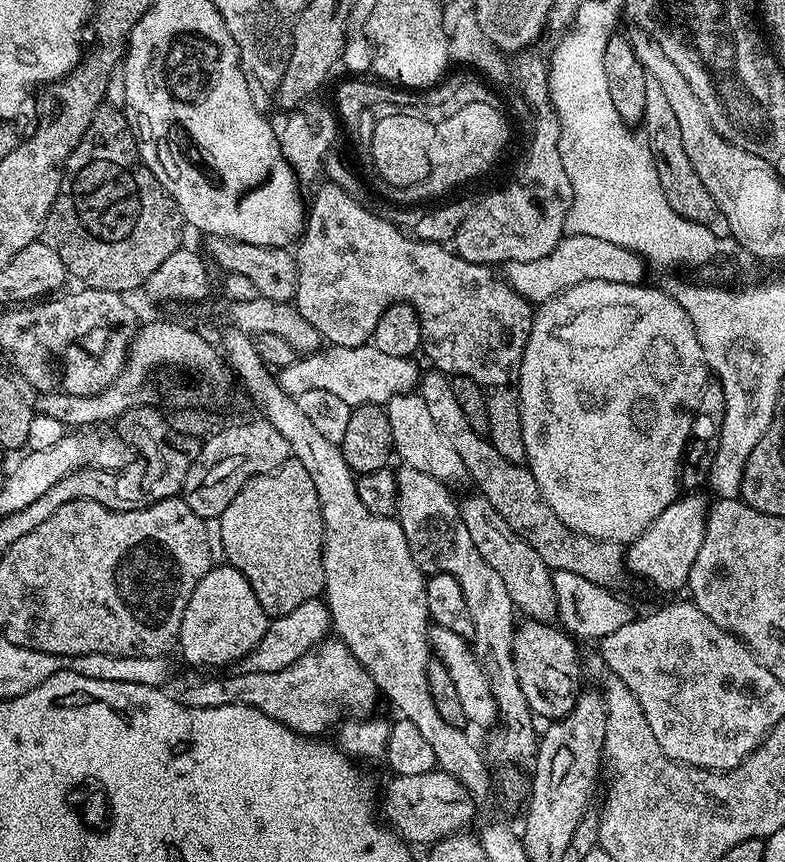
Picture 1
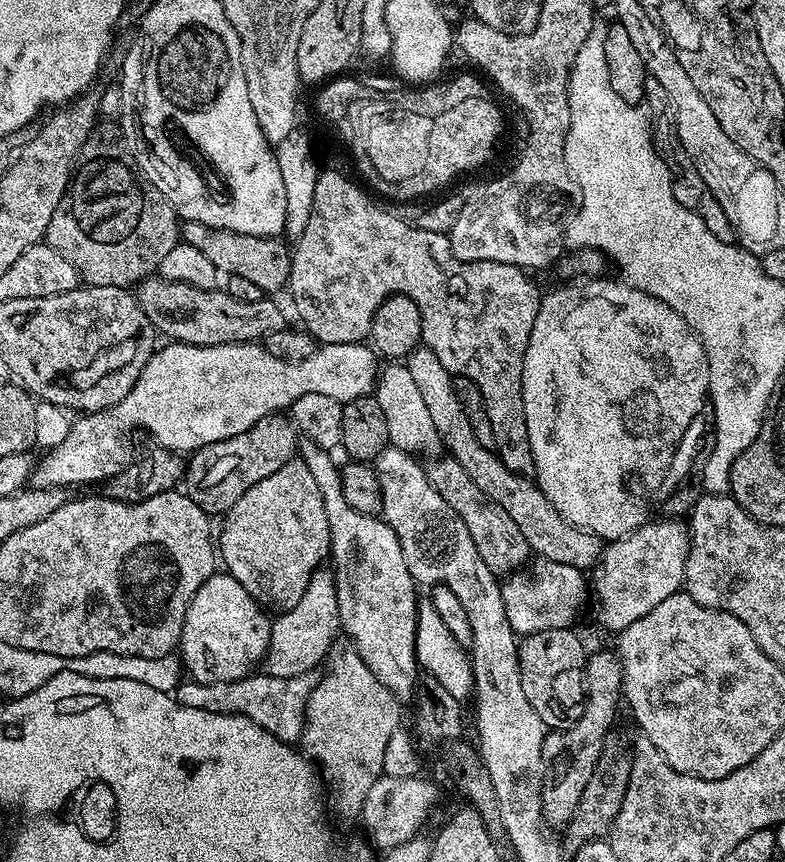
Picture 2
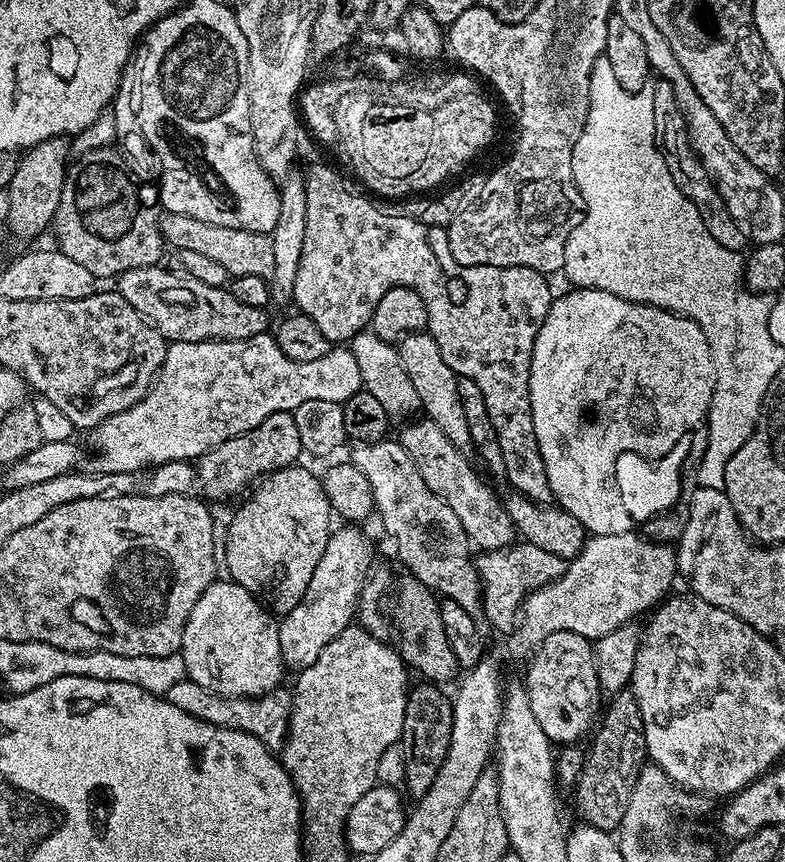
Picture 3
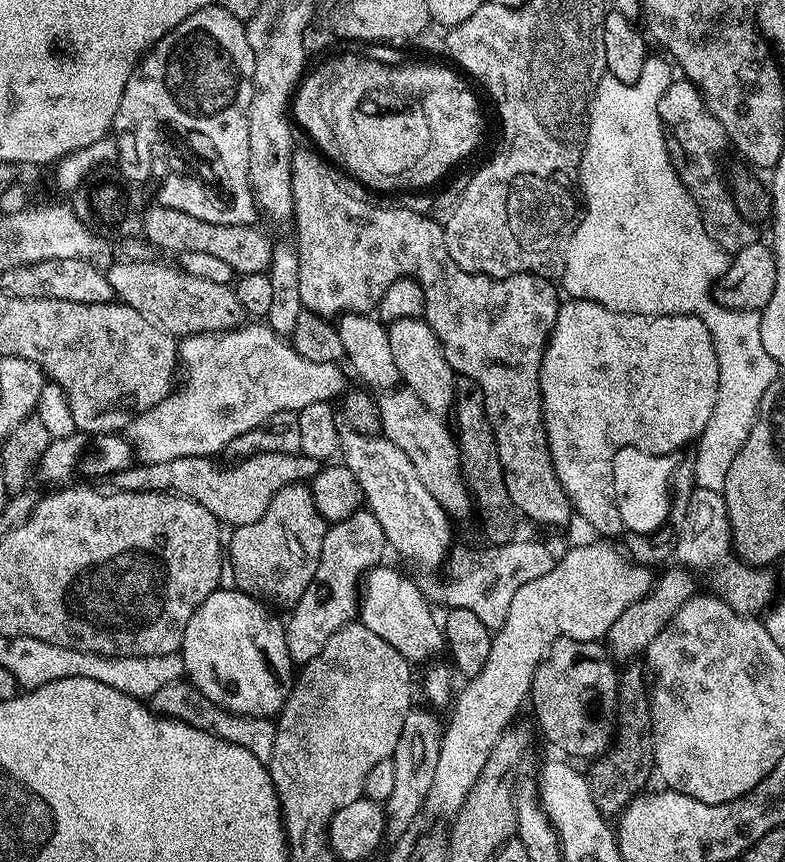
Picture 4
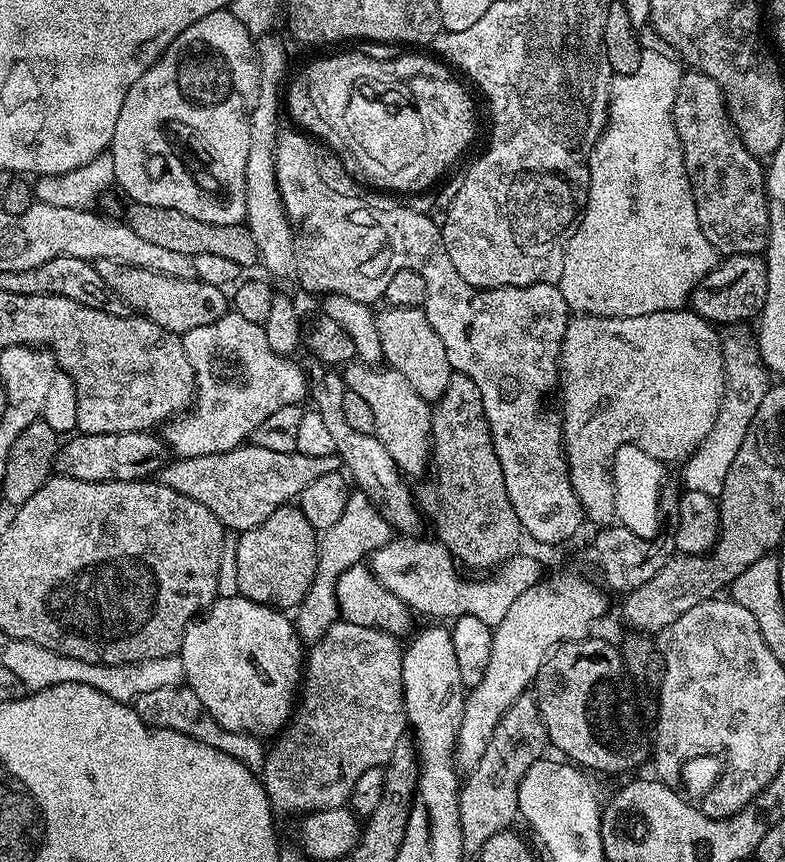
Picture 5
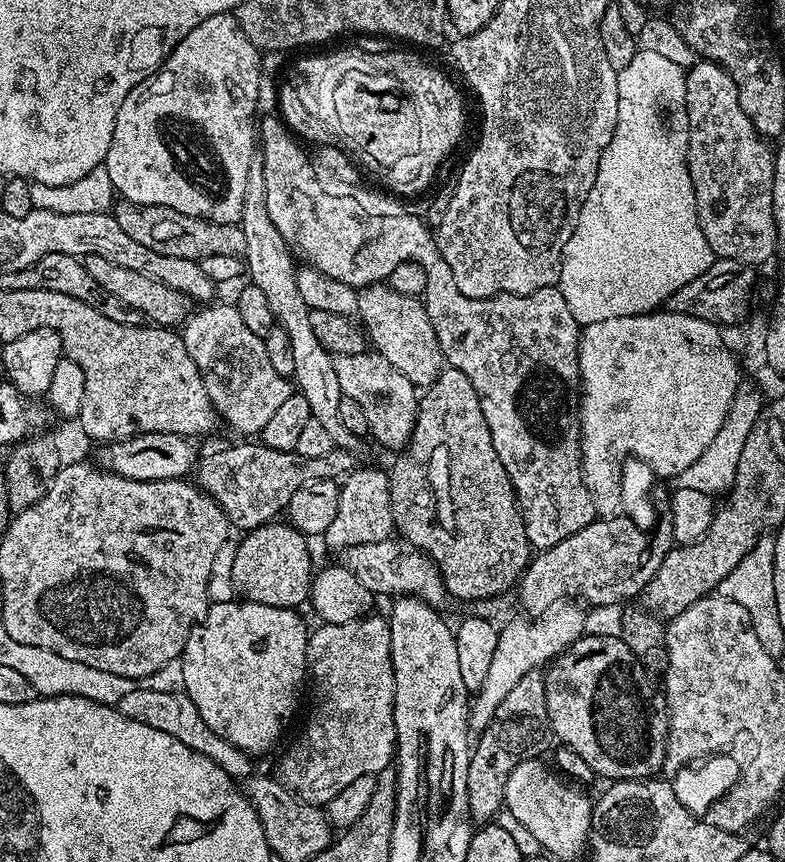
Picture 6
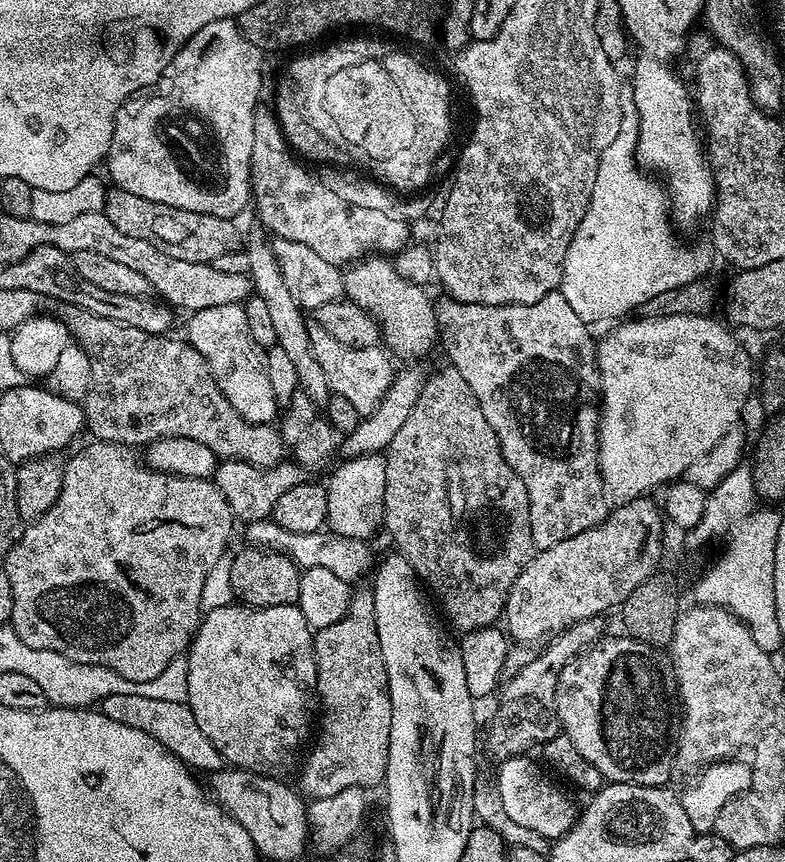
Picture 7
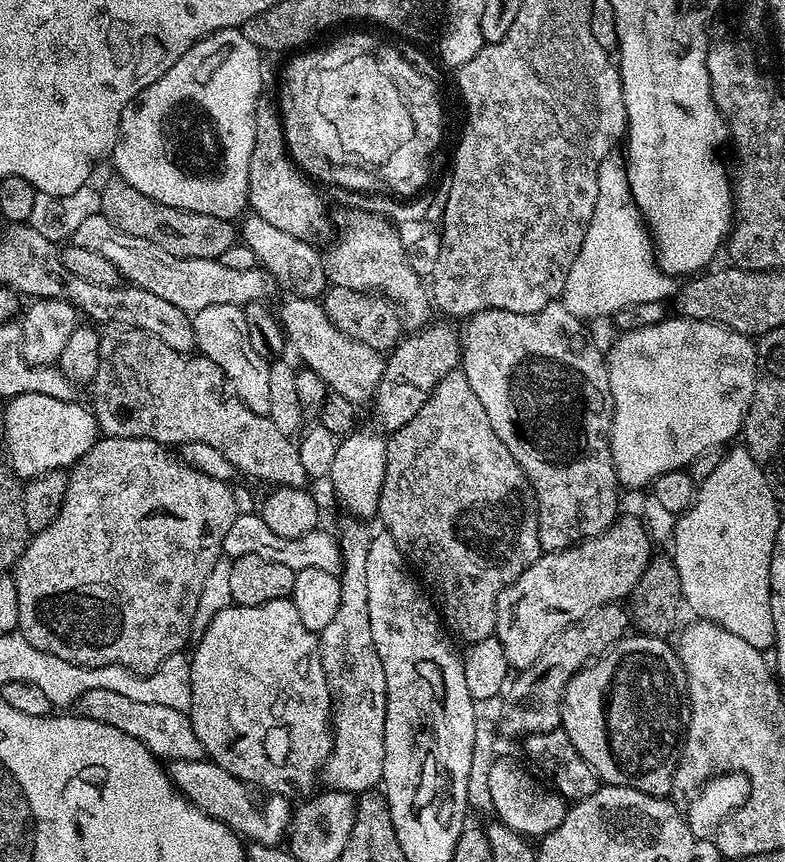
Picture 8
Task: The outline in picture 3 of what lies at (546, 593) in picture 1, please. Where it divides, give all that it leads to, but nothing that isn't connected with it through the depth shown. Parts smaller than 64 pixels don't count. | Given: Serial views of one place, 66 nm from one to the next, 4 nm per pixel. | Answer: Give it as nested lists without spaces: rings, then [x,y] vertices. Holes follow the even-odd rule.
[[[416,418],[411,421],[409,428],[404,428],[398,435],[398,443],[410,454],[418,474],[422,474],[422,482],[446,502],[458,514],[458,522],[462,522],[462,530],[466,530],[469,541],[481,553],[493,552],[499,548],[506,548],[517,539],[518,533],[514,522],[510,518],[503,499],[492,493],[487,482],[472,469],[465,453],[442,434],[440,427],[433,420]]]

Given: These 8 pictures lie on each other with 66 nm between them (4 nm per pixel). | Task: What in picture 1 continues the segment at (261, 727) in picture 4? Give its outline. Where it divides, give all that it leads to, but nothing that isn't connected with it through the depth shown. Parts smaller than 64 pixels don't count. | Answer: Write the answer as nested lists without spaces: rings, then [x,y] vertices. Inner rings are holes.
[[[339,638],[321,640],[309,652],[302,654],[302,658],[298,658],[296,662],[286,666],[286,670],[278,670],[270,674],[237,671],[235,675],[224,676],[221,680],[204,680],[201,684],[190,685],[182,693],[184,704],[195,708],[249,704],[262,710],[262,714],[282,722],[286,728],[299,732],[303,736],[316,738],[321,735],[320,731],[323,728],[328,727],[334,720],[339,721],[341,719],[340,711],[348,711],[347,715],[352,718],[368,718],[375,713],[372,711],[376,708],[376,700],[378,701],[374,678],[370,678],[370,674],[361,666],[358,658],[354,658],[354,654]]]

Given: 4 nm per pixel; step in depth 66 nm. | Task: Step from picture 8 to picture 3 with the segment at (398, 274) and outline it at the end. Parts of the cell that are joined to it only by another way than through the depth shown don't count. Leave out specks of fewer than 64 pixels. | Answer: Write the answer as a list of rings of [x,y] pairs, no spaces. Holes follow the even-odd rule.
[[[426,330],[415,332],[399,341],[398,351],[402,358],[402,366],[406,366],[406,374],[410,374],[410,383],[420,399],[423,415],[433,420],[442,430],[442,434],[446,434],[446,438],[454,442],[456,448],[471,449],[470,426],[466,426],[466,410],[458,394],[458,377],[454,370],[450,370],[450,366],[446,366],[446,358],[442,358],[438,342],[434,342],[434,338]]]

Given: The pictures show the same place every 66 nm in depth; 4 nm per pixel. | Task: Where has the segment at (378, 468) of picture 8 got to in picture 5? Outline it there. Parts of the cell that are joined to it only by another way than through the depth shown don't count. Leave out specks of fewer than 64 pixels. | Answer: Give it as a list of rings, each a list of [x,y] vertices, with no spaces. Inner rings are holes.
[[[353,491],[346,502],[346,510],[342,510],[342,518],[338,518],[334,526],[323,529],[319,537],[316,573],[306,598],[294,612],[296,633],[305,645],[316,644],[322,638],[322,634],[326,634],[326,630],[330,630],[330,626],[337,623],[340,616],[340,607],[336,601],[338,578],[350,566],[371,557],[372,553],[386,546],[393,538],[394,529],[380,511],[377,501],[371,500],[364,491]]]

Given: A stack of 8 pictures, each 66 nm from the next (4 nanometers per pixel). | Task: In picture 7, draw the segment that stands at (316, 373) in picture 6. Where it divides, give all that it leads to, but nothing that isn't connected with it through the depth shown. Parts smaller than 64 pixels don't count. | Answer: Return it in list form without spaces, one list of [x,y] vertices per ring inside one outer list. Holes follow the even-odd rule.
[[[256,236],[249,244],[247,241],[246,250],[250,254],[248,275],[252,278],[255,295],[260,296],[262,302],[266,302],[274,325],[277,345],[284,347],[287,355],[294,362],[299,387],[306,394],[310,394],[310,398],[317,406],[327,405],[330,389],[326,382],[326,373],[322,370],[322,366],[318,366],[318,358],[314,358],[314,350],[310,346],[309,321],[304,320],[305,309],[300,308],[298,302],[294,302],[294,294],[290,294],[290,289],[282,278],[282,270],[278,270],[278,258],[274,258],[271,243],[267,239],[264,241],[262,237]]]

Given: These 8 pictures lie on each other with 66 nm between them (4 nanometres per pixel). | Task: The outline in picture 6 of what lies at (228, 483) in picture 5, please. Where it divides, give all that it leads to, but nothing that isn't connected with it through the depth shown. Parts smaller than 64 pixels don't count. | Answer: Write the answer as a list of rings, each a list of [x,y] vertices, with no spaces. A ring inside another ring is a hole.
[[[259,442],[240,443],[244,444],[232,444],[209,456],[201,455],[194,469],[195,483],[218,502],[233,529],[251,530],[273,523],[279,517],[276,515],[287,509],[290,498],[294,498],[294,490],[306,486],[306,482],[339,481],[358,464],[346,448],[334,447],[324,457],[310,458],[300,456],[296,451],[267,448]]]

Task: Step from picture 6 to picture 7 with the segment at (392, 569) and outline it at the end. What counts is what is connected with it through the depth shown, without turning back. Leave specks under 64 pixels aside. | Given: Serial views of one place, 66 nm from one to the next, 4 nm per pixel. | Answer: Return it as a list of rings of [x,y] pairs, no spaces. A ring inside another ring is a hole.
[[[269,518],[266,520],[253,520],[247,525],[248,528],[244,532],[244,536],[249,545],[254,548],[266,548],[270,552],[281,552],[284,556],[289,556],[294,561],[297,568],[303,570],[305,568],[325,568],[331,570],[334,574],[338,574],[338,578],[355,582],[363,572],[371,573],[374,568],[374,560],[372,564],[372,548],[371,543],[359,540],[356,536],[343,536],[331,530],[321,530],[311,532],[310,534],[294,534],[294,530],[286,530],[281,524],[277,524],[275,520]]]

